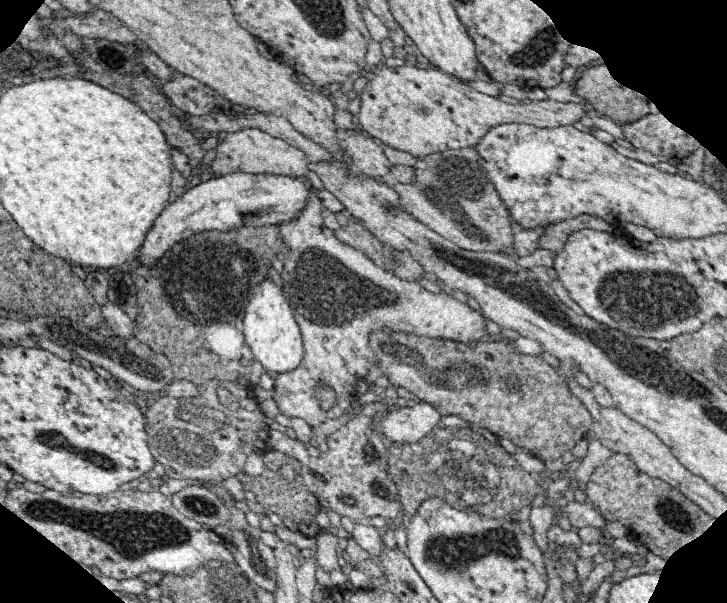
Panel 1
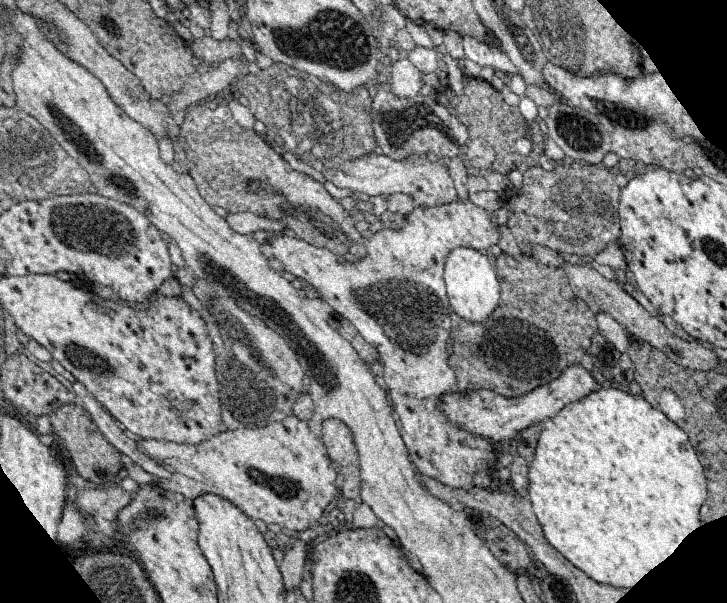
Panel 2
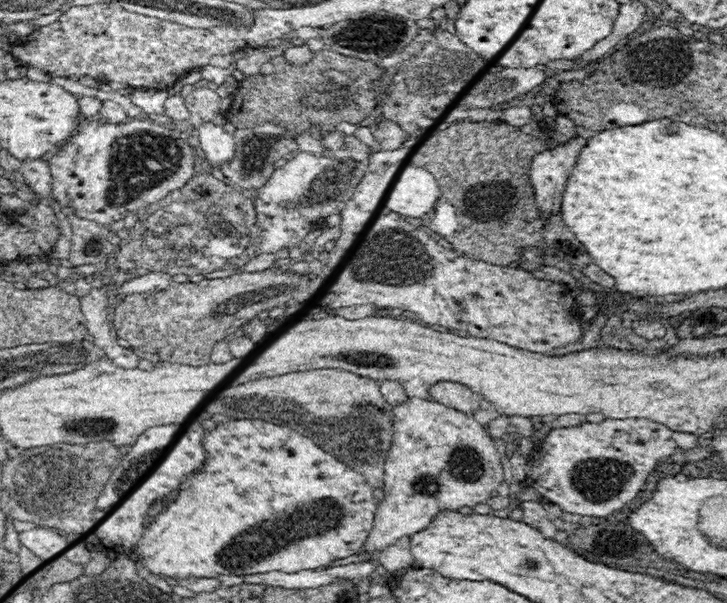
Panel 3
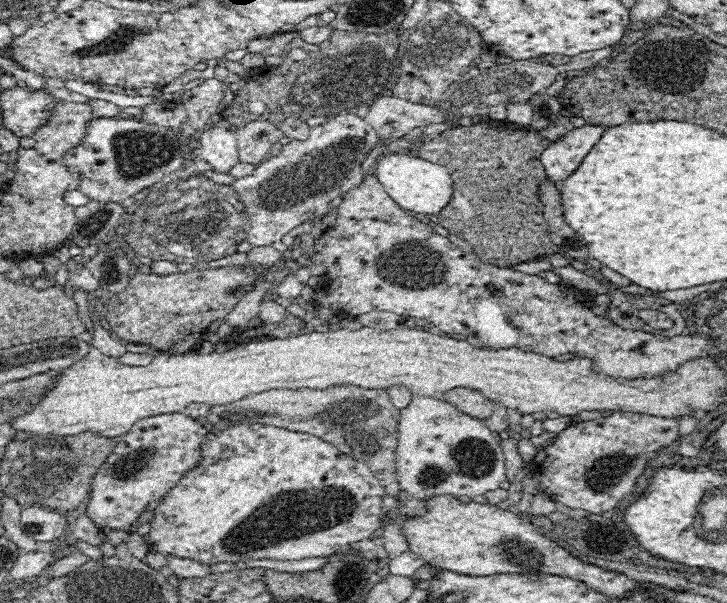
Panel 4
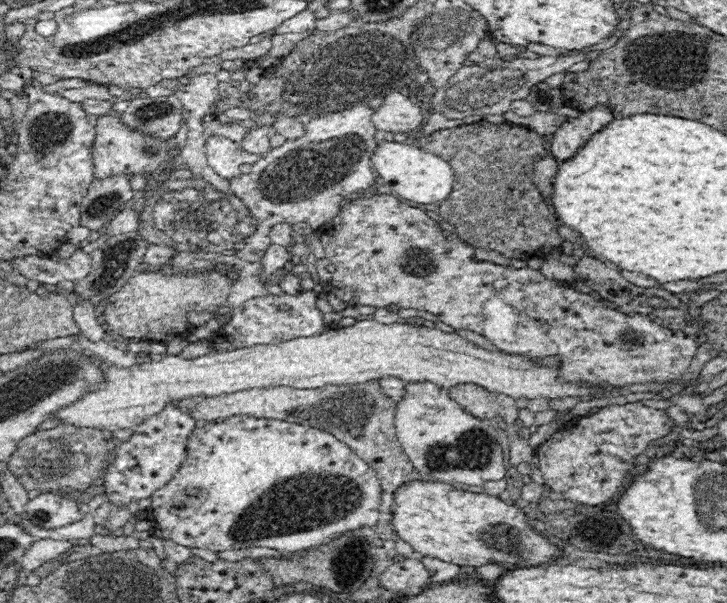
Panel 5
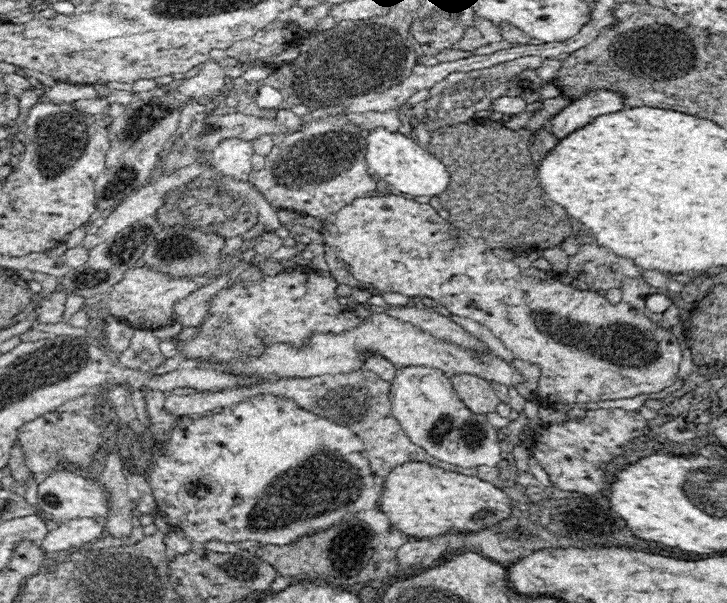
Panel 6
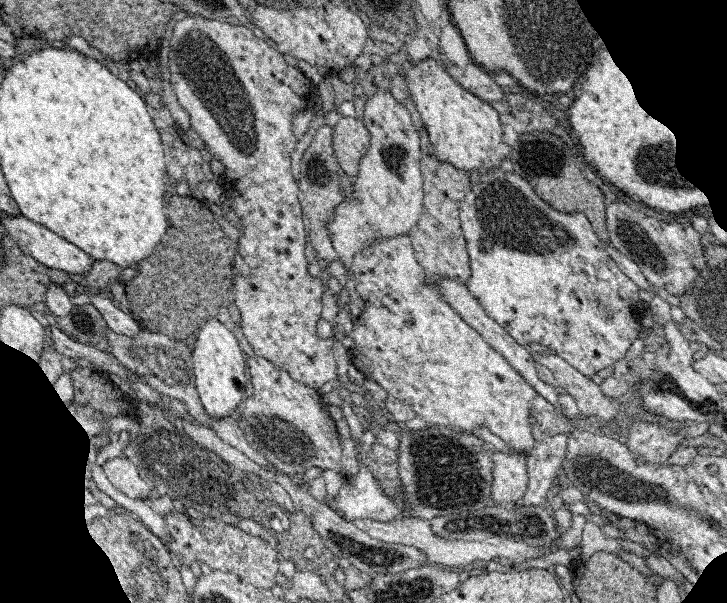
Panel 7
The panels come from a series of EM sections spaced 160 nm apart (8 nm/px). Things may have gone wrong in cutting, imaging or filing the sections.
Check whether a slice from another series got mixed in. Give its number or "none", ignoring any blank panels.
none

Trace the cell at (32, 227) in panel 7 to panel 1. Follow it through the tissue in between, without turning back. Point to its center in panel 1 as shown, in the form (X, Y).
(225, 201)

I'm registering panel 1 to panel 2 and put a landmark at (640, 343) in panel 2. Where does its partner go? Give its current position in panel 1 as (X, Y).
(90, 332)

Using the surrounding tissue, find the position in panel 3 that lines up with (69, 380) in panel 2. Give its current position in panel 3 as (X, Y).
(245, 588)

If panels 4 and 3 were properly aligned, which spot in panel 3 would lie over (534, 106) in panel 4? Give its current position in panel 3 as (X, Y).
(528, 104)

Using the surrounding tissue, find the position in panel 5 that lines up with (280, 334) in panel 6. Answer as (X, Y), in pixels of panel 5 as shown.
(279, 339)

